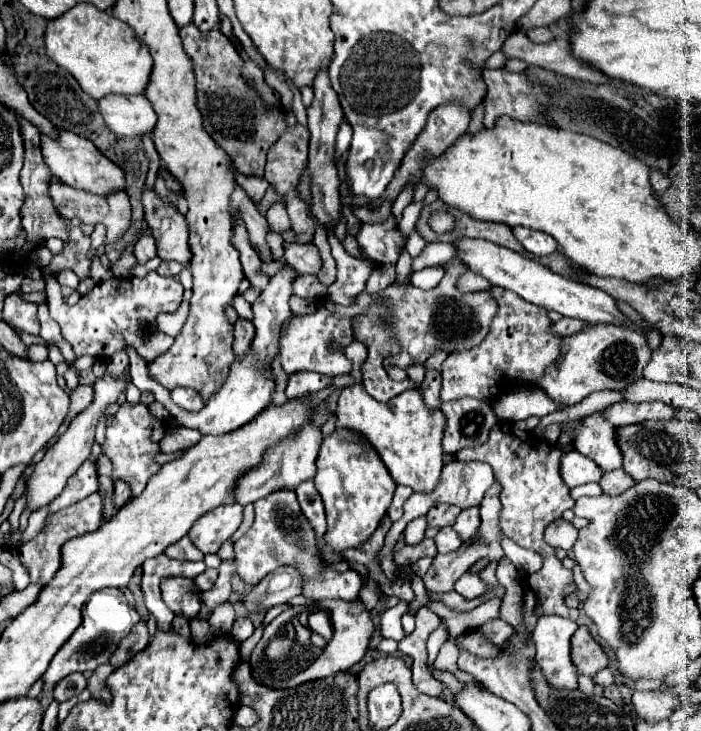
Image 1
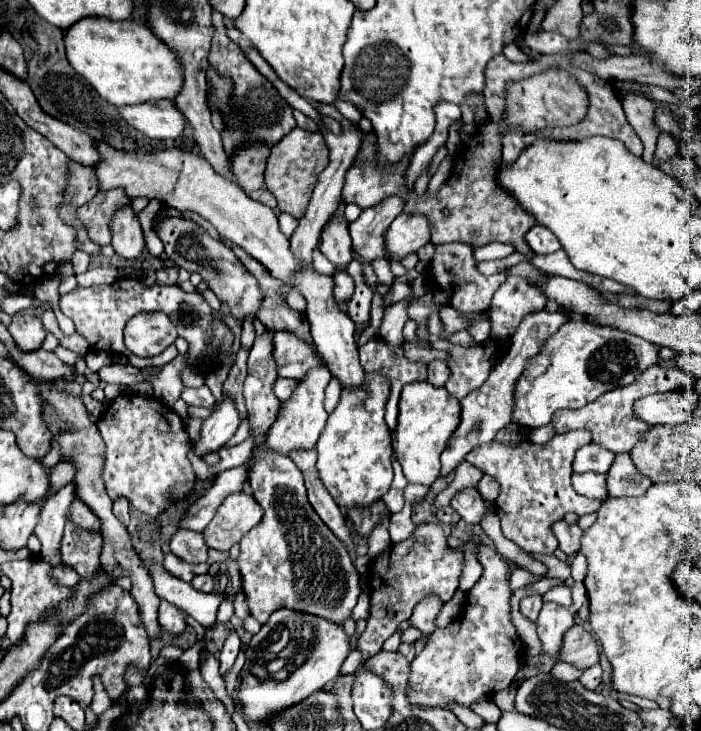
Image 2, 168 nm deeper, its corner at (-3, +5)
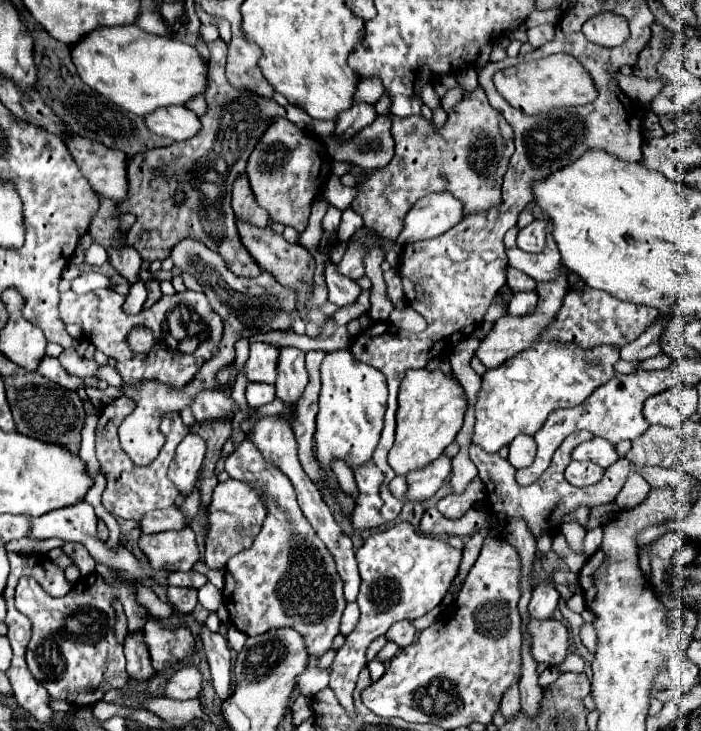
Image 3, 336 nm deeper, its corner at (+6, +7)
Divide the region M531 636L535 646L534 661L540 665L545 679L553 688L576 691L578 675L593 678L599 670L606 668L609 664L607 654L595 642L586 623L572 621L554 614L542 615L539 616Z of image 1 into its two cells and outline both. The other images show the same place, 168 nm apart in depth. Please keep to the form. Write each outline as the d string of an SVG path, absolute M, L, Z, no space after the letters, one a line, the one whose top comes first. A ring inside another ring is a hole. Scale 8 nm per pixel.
M542 615L537 620L536 627L534 627L533 642L535 646L536 663L540 665L541 671L544 673L545 679L553 688L576 691L578 689L578 670L576 665L572 664L571 660L571 639L579 628L580 622L572 621L568 618L563 618L558 615Z
M580 623L571 639L571 660L579 675L593 678L607 667L608 659L604 649L591 636L588 624Z

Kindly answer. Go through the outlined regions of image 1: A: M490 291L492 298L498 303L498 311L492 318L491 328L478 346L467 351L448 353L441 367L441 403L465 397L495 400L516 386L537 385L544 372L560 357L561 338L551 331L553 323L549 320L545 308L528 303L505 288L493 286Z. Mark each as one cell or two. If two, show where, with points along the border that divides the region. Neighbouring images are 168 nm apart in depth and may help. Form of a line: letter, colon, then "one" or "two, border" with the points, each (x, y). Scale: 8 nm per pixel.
A: one

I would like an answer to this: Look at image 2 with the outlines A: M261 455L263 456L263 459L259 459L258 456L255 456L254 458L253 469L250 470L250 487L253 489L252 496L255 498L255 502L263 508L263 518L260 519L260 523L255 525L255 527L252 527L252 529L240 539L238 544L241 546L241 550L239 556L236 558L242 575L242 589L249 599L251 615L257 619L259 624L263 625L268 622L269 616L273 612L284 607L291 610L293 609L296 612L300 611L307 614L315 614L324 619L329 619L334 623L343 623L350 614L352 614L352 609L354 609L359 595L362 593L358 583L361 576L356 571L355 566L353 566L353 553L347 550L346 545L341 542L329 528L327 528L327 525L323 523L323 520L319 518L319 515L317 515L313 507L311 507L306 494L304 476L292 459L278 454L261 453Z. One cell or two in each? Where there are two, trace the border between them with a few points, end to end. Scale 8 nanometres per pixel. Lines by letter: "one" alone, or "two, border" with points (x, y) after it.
A: one

